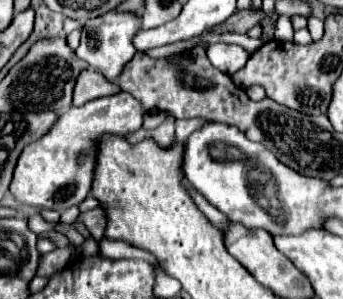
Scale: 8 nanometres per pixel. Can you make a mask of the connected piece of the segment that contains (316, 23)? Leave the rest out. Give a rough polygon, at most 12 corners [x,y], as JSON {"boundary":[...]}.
{"boundary":[[308,16],[308,30],[312,40],[324,36],[324,22],[316,16]]}

